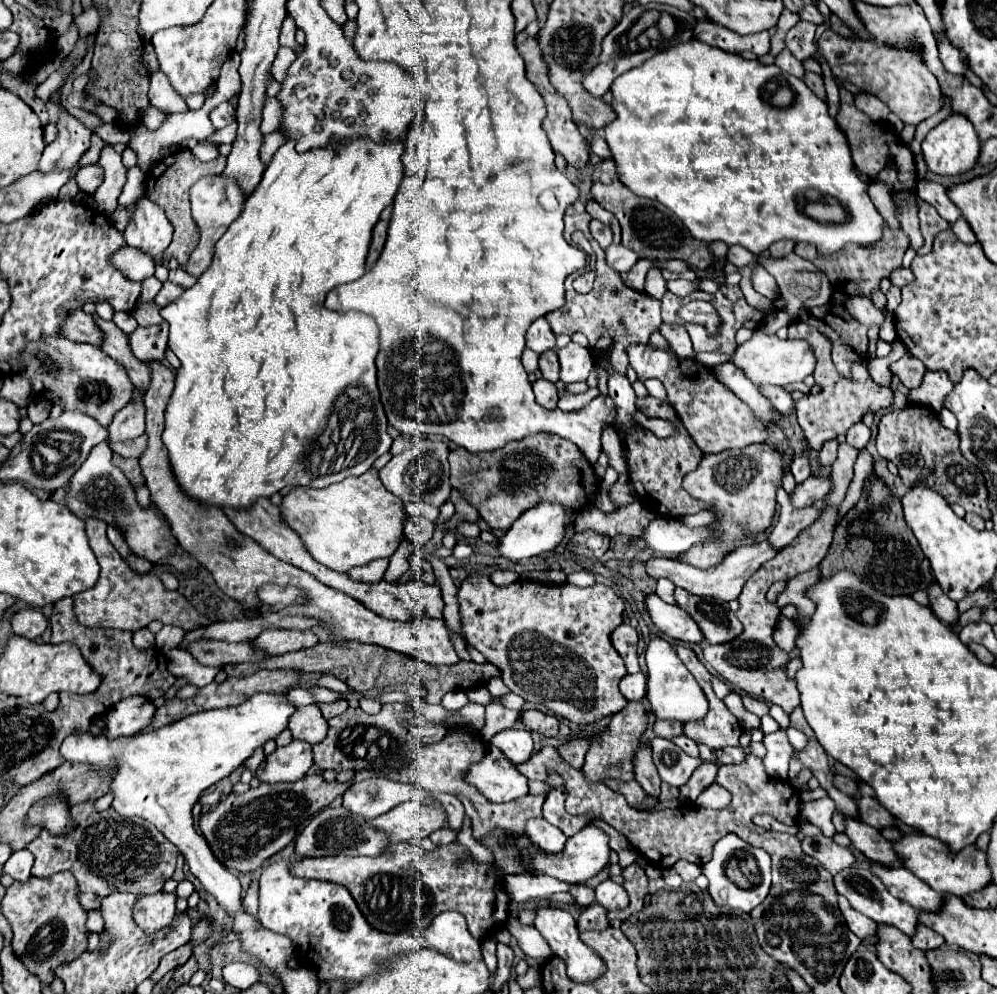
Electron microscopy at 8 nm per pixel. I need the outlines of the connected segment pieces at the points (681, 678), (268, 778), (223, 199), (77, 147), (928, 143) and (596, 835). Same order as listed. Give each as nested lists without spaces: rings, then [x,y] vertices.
[[[653,639],[647,645],[645,659],[647,659],[647,669],[649,669],[647,701],[651,705],[651,715],[655,715],[655,719],[677,719],[681,723],[701,721],[709,709],[707,697],[703,689],[699,689],[695,677],[691,677],[689,669],[683,665],[683,661],[675,657],[675,649],[671,649],[671,645],[665,639]]]
[[[293,739],[285,747],[277,747],[257,769],[257,779],[263,783],[281,783],[281,781],[299,781],[309,767],[313,765],[311,745],[299,739]]]
[[[219,175],[217,177],[203,177],[193,185],[193,189],[191,189],[191,209],[193,209],[193,219],[197,223],[199,231],[201,231],[201,239],[199,239],[197,247],[193,249],[191,257],[187,259],[187,263],[183,265],[183,269],[189,275],[199,277],[211,265],[215,243],[227,231],[227,227],[233,223],[233,219],[241,213],[243,203],[245,203],[245,195],[241,193],[241,189],[231,179],[223,179]]]
[[[61,113],[57,129],[57,139],[49,143],[43,151],[43,157],[37,167],[39,173],[51,173],[53,169],[71,169],[89,149],[91,131],[85,125],[81,125],[71,113]]]
[[[951,113],[923,139],[923,157],[927,161],[927,167],[941,175],[961,175],[969,171],[979,157],[979,137],[975,133],[975,127],[963,113]]]
[[[583,827],[579,833],[575,833],[575,837],[569,837],[563,851],[559,853],[549,853],[545,849],[541,849],[539,845],[535,845],[527,835],[515,835],[515,833],[509,833],[505,829],[493,829],[483,841],[479,841],[483,847],[487,847],[489,851],[497,849],[497,847],[511,847],[511,849],[517,849],[525,855],[525,861],[523,865],[533,871],[533,873],[543,873],[543,875],[551,875],[559,881],[565,881],[565,883],[585,883],[587,879],[595,877],[609,861],[609,837],[597,829],[597,827]]]

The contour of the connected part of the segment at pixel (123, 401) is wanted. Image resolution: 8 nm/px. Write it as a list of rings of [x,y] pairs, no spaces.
[[[47,335],[45,339],[29,341],[19,353],[19,361],[23,365],[19,375],[31,381],[35,397],[59,403],[63,411],[85,413],[103,427],[109,427],[115,413],[129,403],[135,389],[125,369],[99,347],[69,341],[61,335]]]

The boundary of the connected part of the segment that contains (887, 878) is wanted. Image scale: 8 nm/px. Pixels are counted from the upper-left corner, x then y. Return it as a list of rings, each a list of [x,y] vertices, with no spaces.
[[[869,861],[869,871],[881,879],[887,891],[913,905],[917,911],[937,911],[941,905],[941,893],[935,893],[925,881],[917,879],[905,867],[887,867],[877,861]]]

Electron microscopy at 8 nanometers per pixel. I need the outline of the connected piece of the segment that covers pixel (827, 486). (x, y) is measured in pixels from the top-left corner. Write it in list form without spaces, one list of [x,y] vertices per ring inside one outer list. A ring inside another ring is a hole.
[[[809,477],[807,481],[799,483],[793,493],[789,495],[791,505],[797,509],[809,507],[813,501],[823,499],[831,491],[831,481],[829,477]]]

